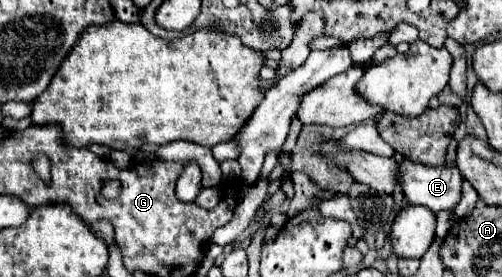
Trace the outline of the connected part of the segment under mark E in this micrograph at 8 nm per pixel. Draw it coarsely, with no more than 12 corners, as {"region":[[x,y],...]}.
{"region":[[405,157],[397,187],[409,205],[453,209],[463,177],[455,165]]}

